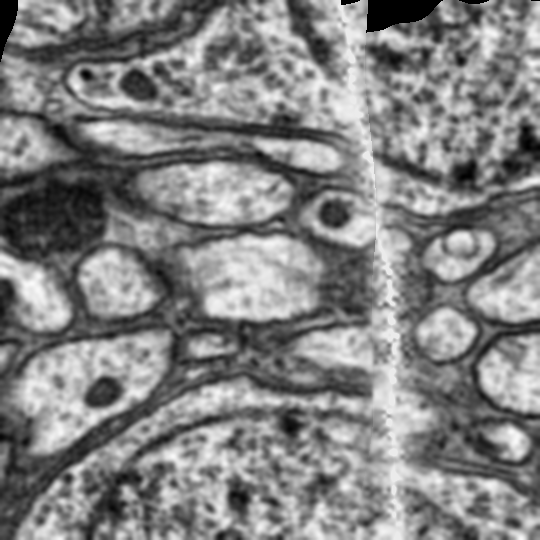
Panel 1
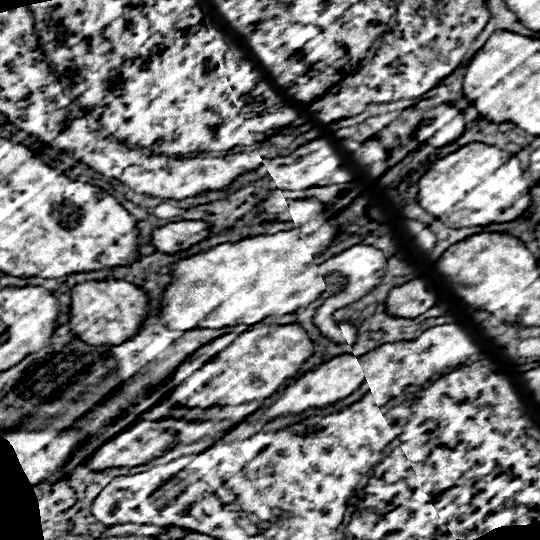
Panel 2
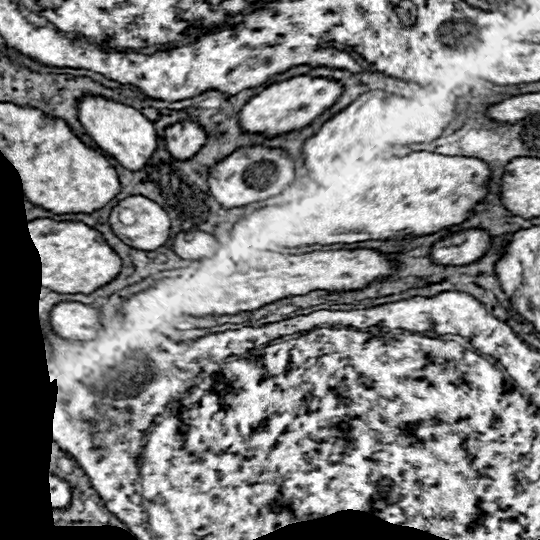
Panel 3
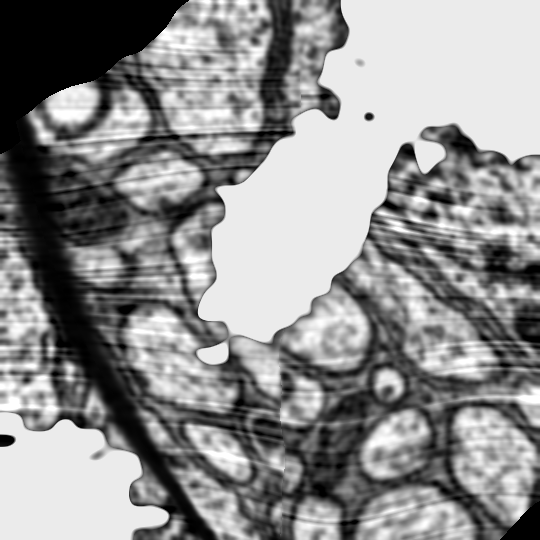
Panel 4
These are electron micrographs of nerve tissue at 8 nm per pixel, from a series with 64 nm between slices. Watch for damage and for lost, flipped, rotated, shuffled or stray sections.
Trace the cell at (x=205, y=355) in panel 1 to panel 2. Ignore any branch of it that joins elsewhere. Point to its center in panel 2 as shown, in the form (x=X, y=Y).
(x=167, y=238)

